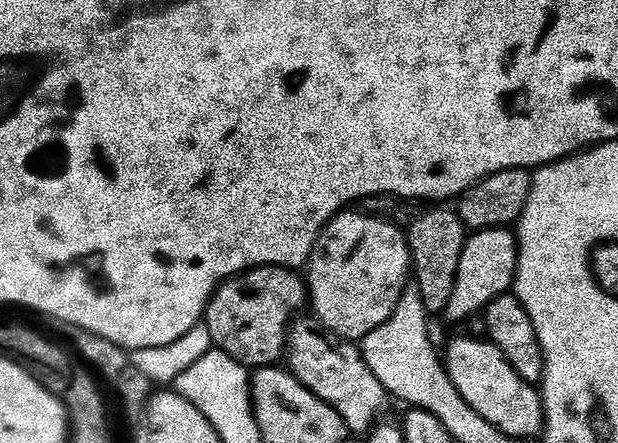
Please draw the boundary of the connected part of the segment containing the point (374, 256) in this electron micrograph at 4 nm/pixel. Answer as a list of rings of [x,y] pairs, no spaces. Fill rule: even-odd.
[[[341,211],[324,226],[306,266],[311,312],[331,333],[360,343],[390,319],[413,269],[408,238],[397,226],[359,211]]]

